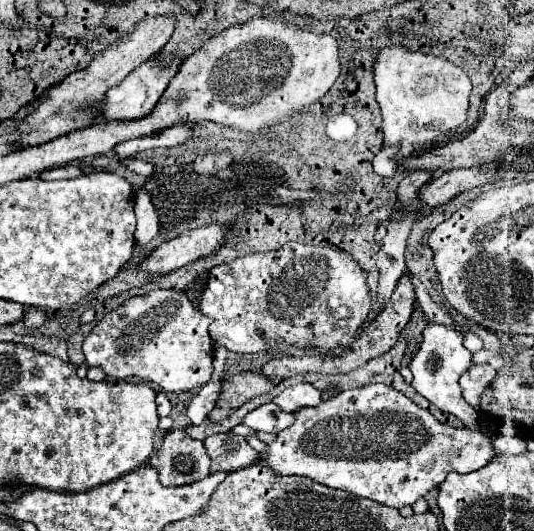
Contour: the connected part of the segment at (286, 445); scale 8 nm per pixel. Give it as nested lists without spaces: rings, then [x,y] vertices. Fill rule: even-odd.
[[[368,384],[354,390],[344,390],[318,406],[298,410],[294,426],[282,430],[276,440],[268,444],[268,448],[270,456],[260,462],[272,466],[278,474],[308,476],[324,486],[372,498],[392,508],[414,504],[418,498],[442,484],[450,472],[474,472],[486,466],[494,456],[492,442],[486,434],[442,424],[428,410],[420,408],[408,396],[386,384]]]

